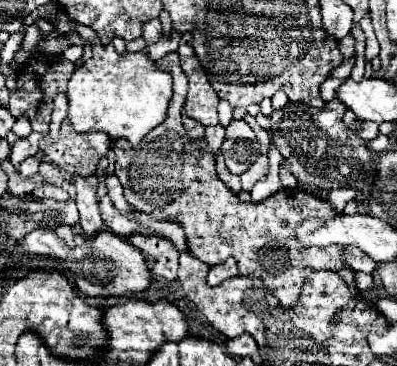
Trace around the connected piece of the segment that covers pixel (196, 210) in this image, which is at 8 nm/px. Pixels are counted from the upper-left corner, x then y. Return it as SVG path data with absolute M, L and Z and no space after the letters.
M169 52L167 56L163 56L161 60L155 62L157 70L169 72L173 76L173 98L169 102L169 110L165 120L155 126L145 138L143 142L139 142L139 146L129 146L129 142L125 138L113 140L111 148L117 156L117 178L121 180L121 186L125 188L125 198L131 206L155 216L155 218L175 218L177 222L183 224L185 234L187 234L187 244L189 244L189 252L199 258L201 262L215 266L215 264L223 264L229 256L233 256L237 260L239 272L241 276L255 276L265 280L265 286L269 290L277 290L277 300L281 302L283 308L291 310L299 298L301 298L301 290L303 284L307 280L309 274L319 272L319 270L331 270L331 272L339 272L343 268L347 268L345 260L343 260L343 246L331 246L331 248L303 248L301 242L295 236L295 230L299 228L299 224L303 220L309 218L335 218L341 212L335 212L331 208L329 202L319 200L317 196L303 192L303 190L279 190L277 194L269 196L267 200L255 204L255 202L241 202L237 198L237 194L233 194L215 174L215 158L213 158L213 150L209 148L205 138L199 138L197 142L189 140L187 130L181 122L181 112L185 106L185 96L187 96L187 78L179 66L179 54L177 52Z

